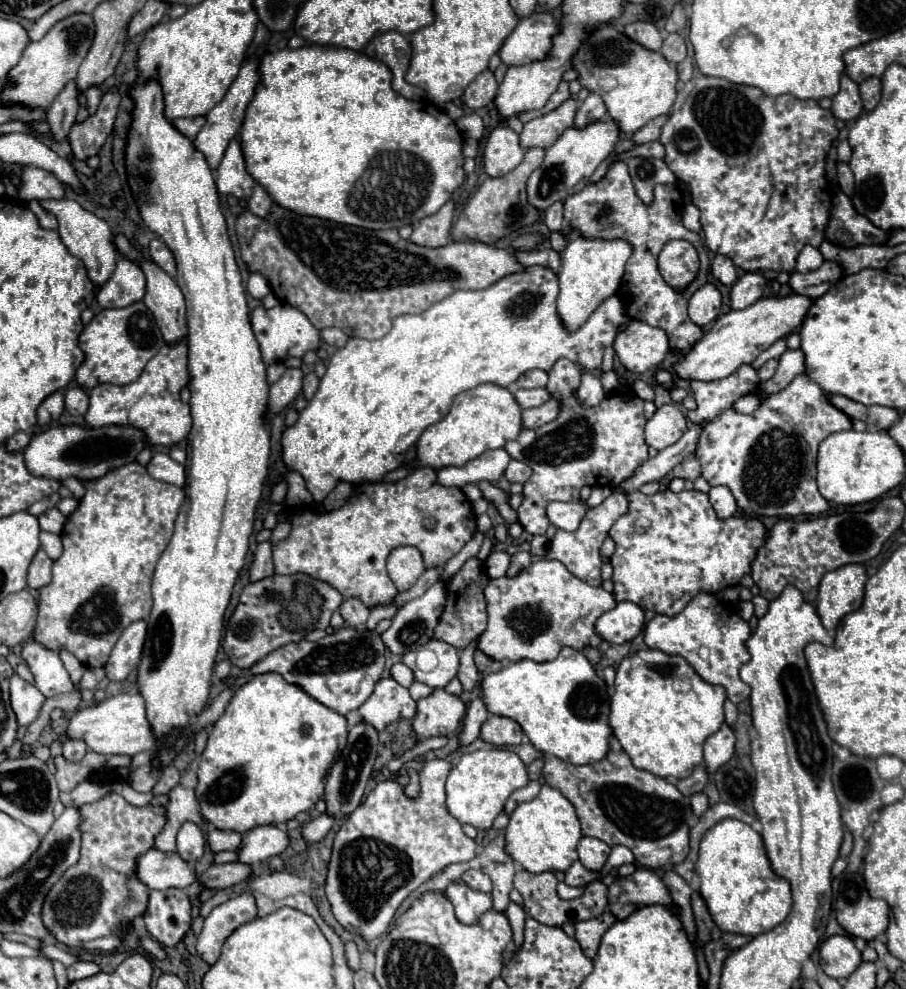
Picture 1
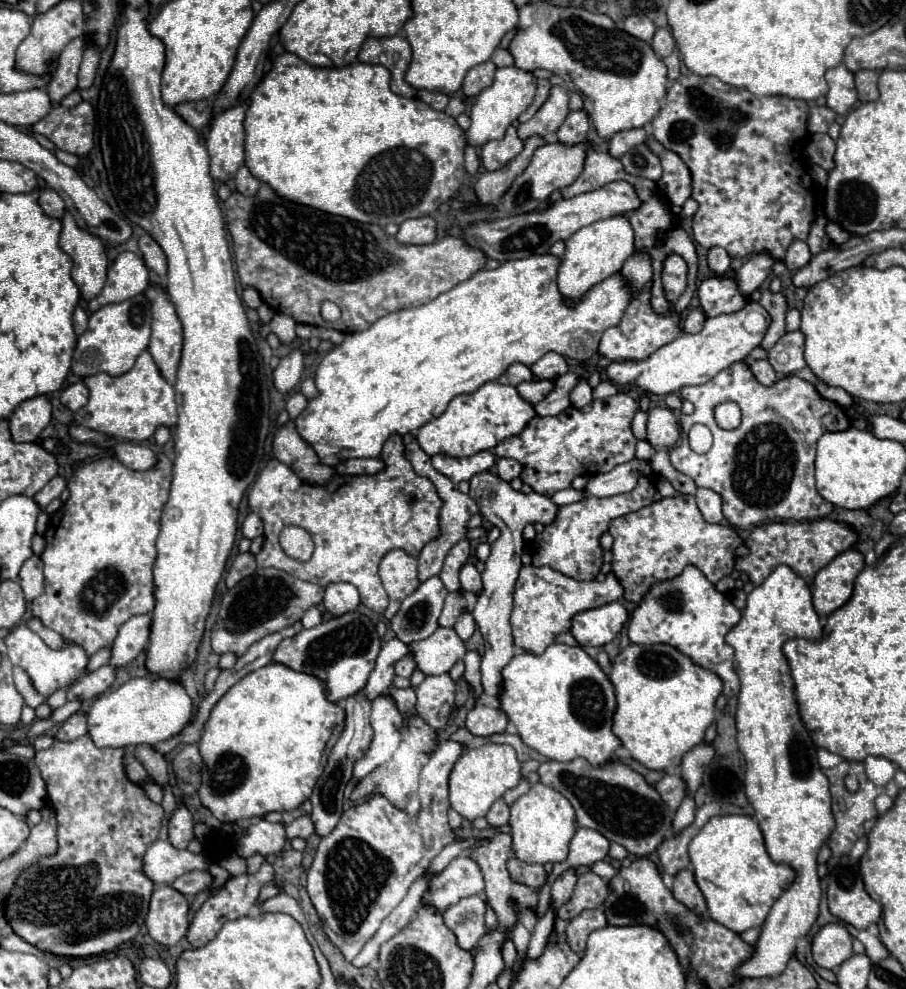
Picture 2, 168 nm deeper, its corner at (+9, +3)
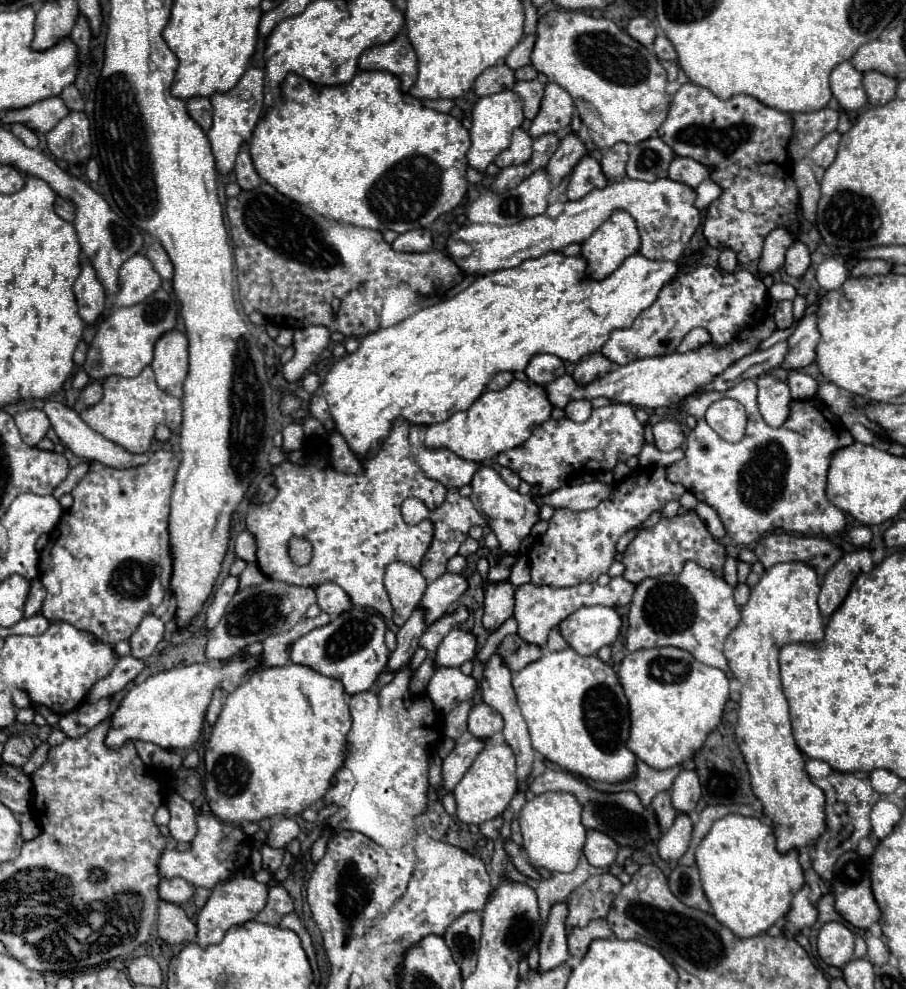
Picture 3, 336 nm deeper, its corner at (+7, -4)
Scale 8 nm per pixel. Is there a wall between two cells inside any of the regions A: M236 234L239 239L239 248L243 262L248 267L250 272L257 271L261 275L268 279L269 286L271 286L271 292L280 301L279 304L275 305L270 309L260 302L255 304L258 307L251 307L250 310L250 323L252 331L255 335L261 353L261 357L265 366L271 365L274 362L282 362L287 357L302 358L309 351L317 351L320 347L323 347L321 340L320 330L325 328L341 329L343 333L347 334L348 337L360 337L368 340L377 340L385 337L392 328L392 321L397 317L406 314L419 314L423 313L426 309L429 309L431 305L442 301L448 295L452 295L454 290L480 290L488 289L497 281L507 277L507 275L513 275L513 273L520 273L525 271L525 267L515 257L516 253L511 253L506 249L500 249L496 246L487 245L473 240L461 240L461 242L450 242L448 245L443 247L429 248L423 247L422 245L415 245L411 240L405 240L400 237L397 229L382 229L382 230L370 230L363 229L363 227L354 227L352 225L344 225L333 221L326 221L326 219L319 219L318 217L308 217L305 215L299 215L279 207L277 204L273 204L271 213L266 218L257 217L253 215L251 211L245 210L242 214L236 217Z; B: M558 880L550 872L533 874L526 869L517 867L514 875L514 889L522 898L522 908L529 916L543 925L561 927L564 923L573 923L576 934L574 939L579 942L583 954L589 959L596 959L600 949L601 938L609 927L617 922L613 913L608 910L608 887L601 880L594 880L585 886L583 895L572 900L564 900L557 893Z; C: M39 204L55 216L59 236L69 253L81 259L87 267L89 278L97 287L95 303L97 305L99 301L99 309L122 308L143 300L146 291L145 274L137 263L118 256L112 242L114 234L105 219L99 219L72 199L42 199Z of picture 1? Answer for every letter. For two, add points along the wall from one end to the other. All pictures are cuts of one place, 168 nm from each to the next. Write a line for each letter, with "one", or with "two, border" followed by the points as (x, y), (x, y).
A: two, border (280, 302), (287, 302), (296, 306), (312, 324), (320, 329)
B: two, border (607, 910), (598, 916), (579, 920), (574, 924)
C: two, border (119, 257), (110, 275), (97, 287)

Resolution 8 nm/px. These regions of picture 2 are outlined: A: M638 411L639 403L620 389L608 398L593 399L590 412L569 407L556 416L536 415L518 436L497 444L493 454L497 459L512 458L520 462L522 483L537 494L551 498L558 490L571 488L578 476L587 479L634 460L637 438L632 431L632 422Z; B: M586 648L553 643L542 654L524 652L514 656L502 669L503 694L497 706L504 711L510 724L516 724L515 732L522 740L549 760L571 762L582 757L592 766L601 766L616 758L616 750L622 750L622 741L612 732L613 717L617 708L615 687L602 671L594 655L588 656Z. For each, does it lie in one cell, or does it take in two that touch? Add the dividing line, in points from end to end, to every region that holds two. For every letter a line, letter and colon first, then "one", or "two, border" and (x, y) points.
A: one
B: one

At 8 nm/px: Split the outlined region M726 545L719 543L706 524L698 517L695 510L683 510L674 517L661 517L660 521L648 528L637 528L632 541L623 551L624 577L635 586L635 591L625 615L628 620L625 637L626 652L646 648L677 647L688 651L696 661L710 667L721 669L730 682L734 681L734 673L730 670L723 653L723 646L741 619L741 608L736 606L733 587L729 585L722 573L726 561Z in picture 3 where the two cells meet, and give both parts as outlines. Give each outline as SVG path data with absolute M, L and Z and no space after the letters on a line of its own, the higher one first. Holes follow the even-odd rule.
M683 510L674 517L661 517L652 527L637 528L634 531L632 541L623 551L621 562L626 569L621 577L637 586L647 578L666 574L678 575L687 561L697 562L697 565L722 577L726 557L726 545L719 543L710 534L695 510Z
M687 561L678 575L644 579L635 591L625 615L628 620L625 637L626 652L646 648L677 647L688 651L696 661L721 669L730 682L734 673L723 653L723 646L741 619L741 608L736 606L733 587L723 577Z

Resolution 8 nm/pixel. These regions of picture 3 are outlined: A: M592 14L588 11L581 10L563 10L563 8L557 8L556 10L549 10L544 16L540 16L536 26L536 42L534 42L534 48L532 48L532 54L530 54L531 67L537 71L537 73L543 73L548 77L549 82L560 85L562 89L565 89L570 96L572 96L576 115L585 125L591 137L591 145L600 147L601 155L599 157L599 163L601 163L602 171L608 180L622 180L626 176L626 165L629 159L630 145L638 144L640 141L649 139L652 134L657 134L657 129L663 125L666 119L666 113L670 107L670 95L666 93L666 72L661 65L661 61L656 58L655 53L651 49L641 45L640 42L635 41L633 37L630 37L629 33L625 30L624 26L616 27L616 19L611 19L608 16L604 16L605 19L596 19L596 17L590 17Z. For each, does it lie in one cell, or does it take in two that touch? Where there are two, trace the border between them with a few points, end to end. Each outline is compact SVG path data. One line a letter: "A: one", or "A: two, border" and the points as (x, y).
A: two, border (629, 145), (626, 142), (620, 141), (601, 151)

